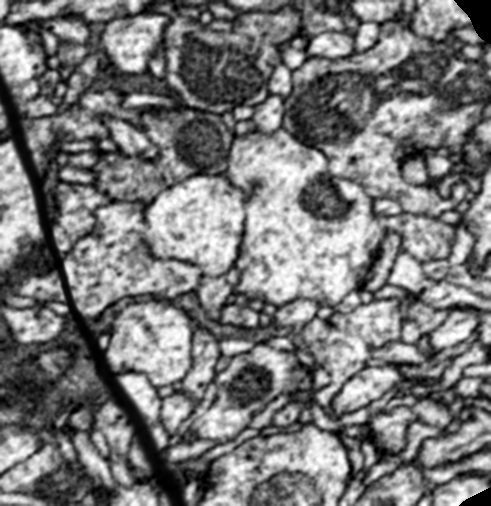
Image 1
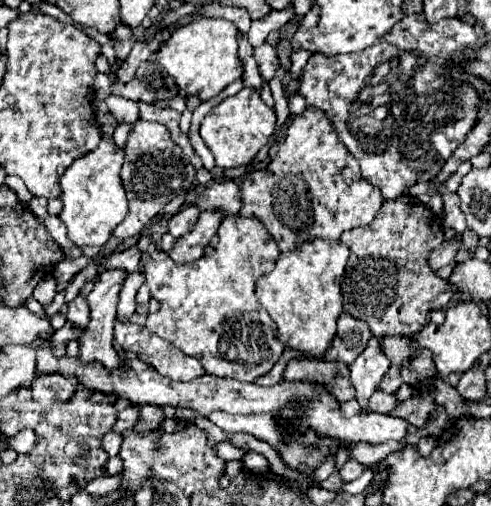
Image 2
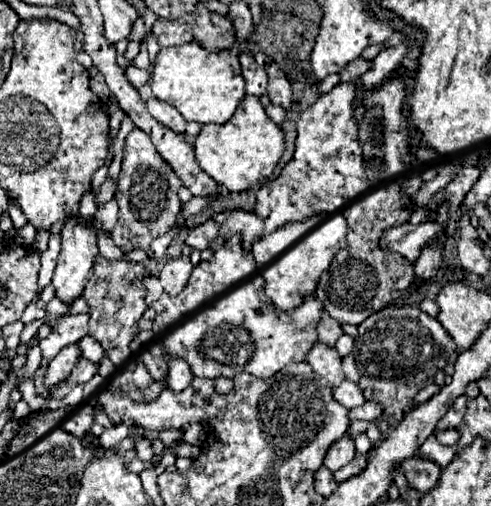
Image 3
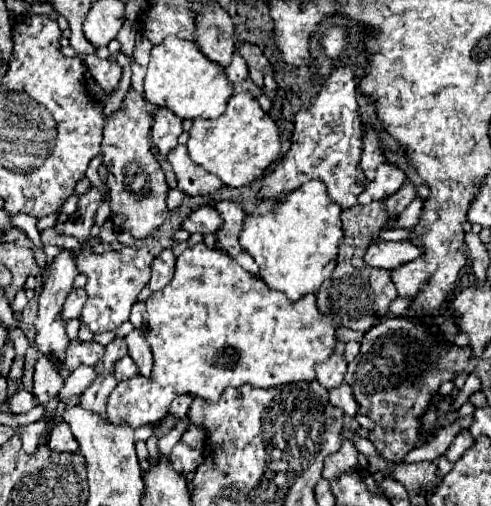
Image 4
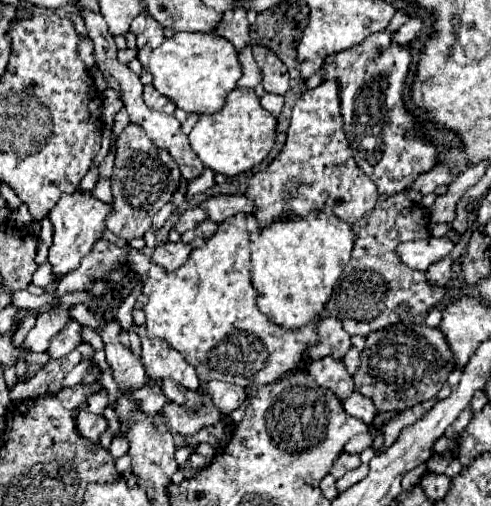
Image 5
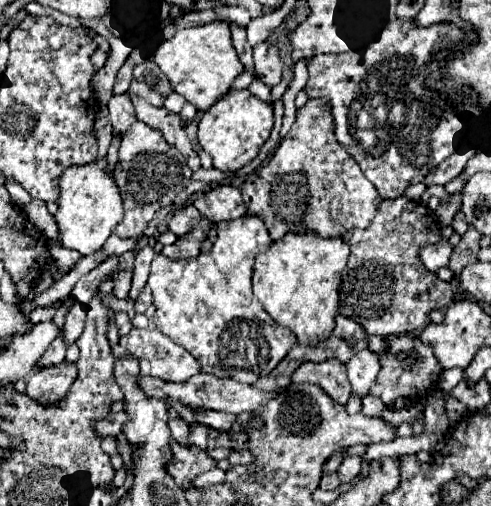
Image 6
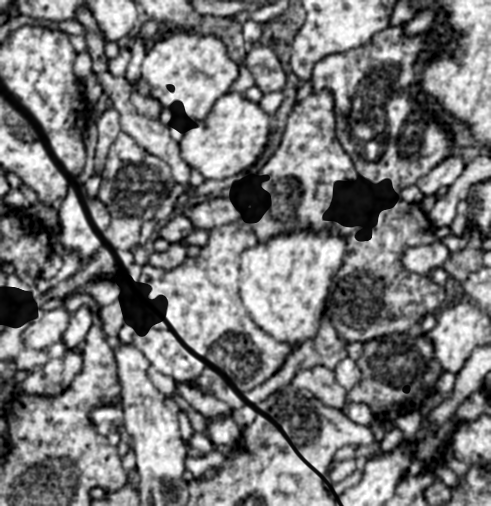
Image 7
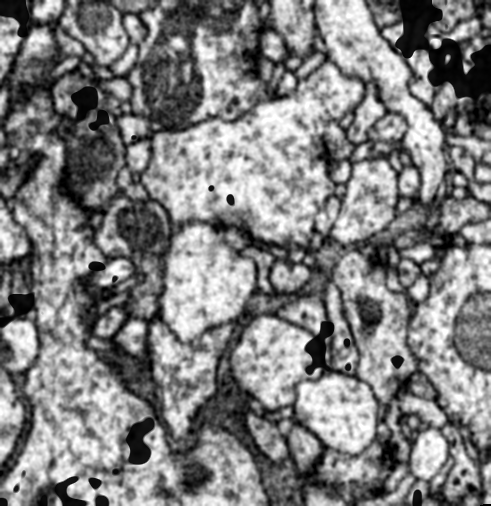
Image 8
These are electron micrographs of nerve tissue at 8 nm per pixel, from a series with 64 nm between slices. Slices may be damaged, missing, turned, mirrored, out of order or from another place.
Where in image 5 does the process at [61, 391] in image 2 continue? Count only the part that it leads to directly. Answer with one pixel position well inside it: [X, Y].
[50, 380]

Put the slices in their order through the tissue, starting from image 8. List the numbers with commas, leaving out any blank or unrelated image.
8, 4, 1, 3, 5, 7, 6, 2

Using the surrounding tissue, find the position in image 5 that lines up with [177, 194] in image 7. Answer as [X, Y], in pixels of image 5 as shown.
[188, 185]

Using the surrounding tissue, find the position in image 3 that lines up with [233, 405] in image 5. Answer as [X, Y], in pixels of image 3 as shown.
[227, 394]

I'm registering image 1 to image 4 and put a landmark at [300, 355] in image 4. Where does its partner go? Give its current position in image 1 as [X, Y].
[276, 149]

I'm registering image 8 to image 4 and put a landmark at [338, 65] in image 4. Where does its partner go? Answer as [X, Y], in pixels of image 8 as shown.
[185, 454]

